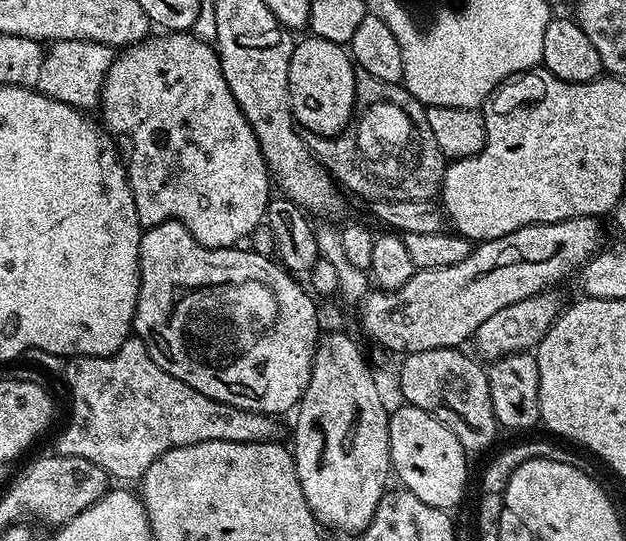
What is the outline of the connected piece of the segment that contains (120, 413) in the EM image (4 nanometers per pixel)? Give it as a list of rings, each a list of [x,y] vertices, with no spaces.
[[[130,337],[110,355],[82,355],[73,357],[65,364],[63,378],[69,382],[73,394],[73,416],[65,427],[65,432],[57,439],[55,447],[58,455],[83,457],[104,469],[106,475],[117,479],[140,480],[147,473],[151,461],[163,453],[183,445],[195,445],[199,441],[239,441],[240,443],[268,443],[276,440],[278,420],[271,415],[239,409],[223,401],[215,401],[171,377],[147,353],[147,345],[136,337]]]

